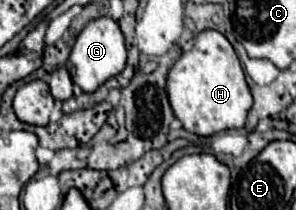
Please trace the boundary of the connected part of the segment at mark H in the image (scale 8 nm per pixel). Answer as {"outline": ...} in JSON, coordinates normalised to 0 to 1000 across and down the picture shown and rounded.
{"outline":[[[723,138],[682,148],[655,224],[608,262],[568,348],[561,443],[622,614],[669,652],[703,652],[757,614],[818,614],[851,510],[851,452],[818,310],[770,186]]]}

